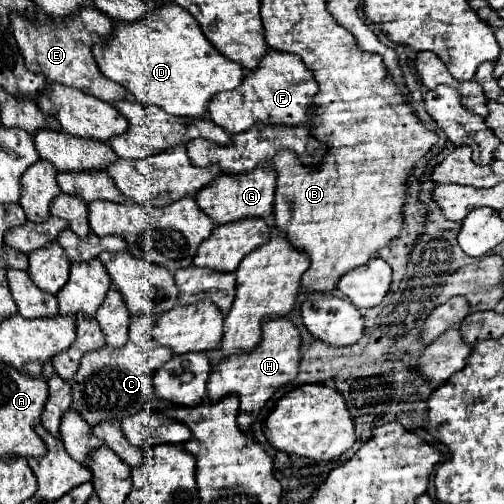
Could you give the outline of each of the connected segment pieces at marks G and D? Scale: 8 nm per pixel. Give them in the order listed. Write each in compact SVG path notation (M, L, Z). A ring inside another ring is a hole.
M260 166L252 170L252 174L242 174L240 178L220 176L212 186L206 186L202 194L196 196L198 206L214 220L214 224L230 224L240 218L270 218L274 210L274 188L276 188L276 172L274 166Z
M166 2L164 6L156 6L156 10L150 10L140 22L122 24L116 22L114 36L106 46L94 46L94 60L100 68L100 72L122 84L126 90L130 90L136 100L142 104L156 104L164 108L164 112L184 118L204 118L208 110L208 102L228 90L236 90L244 80L244 68L220 54L202 34L198 22L188 14L184 8L180 8L174 2Z

